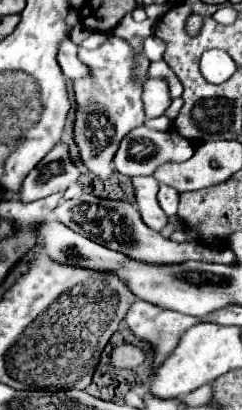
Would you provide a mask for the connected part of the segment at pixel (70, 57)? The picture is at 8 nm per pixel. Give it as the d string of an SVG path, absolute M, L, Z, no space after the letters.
M63 40L57 52L57 62L63 70L63 74L67 78L81 78L89 72L89 68L85 64L81 64L81 60L77 58L77 46L71 40Z

